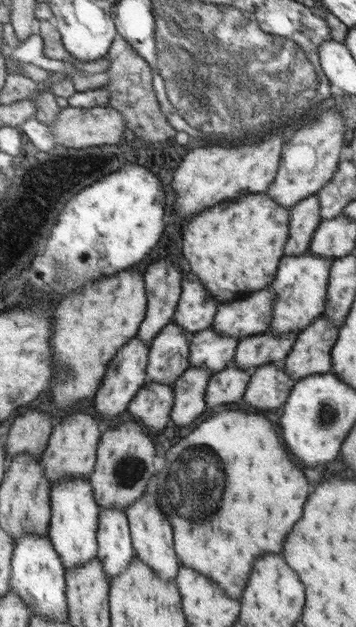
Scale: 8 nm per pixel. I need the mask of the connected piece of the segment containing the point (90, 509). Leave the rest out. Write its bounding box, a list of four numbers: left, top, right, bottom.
[50,476,102,571]

